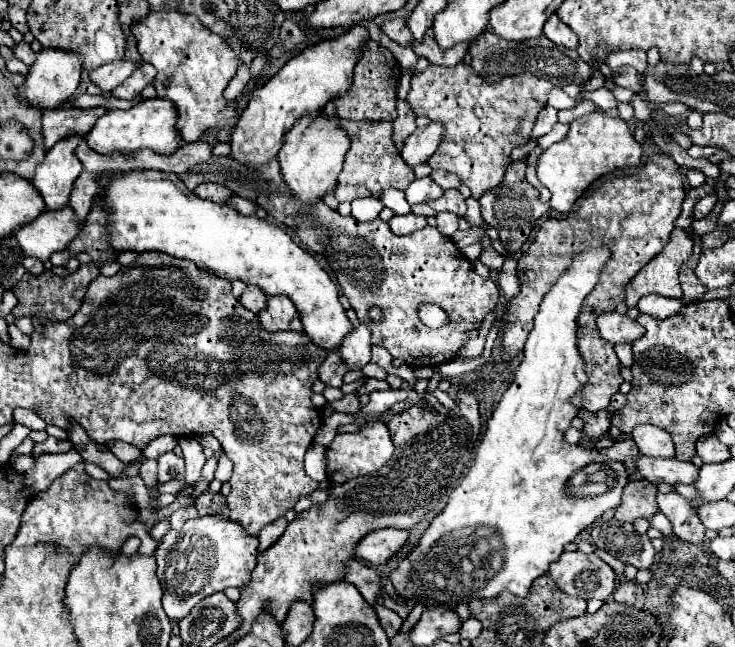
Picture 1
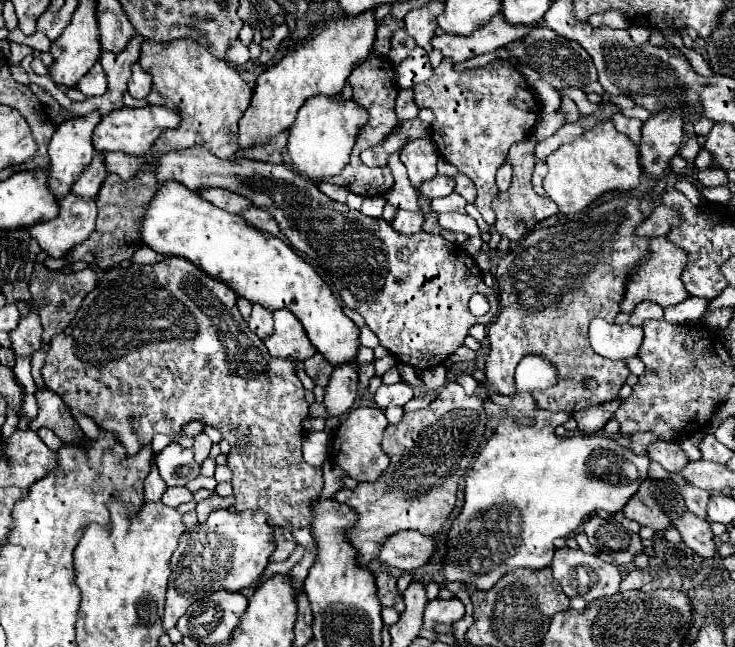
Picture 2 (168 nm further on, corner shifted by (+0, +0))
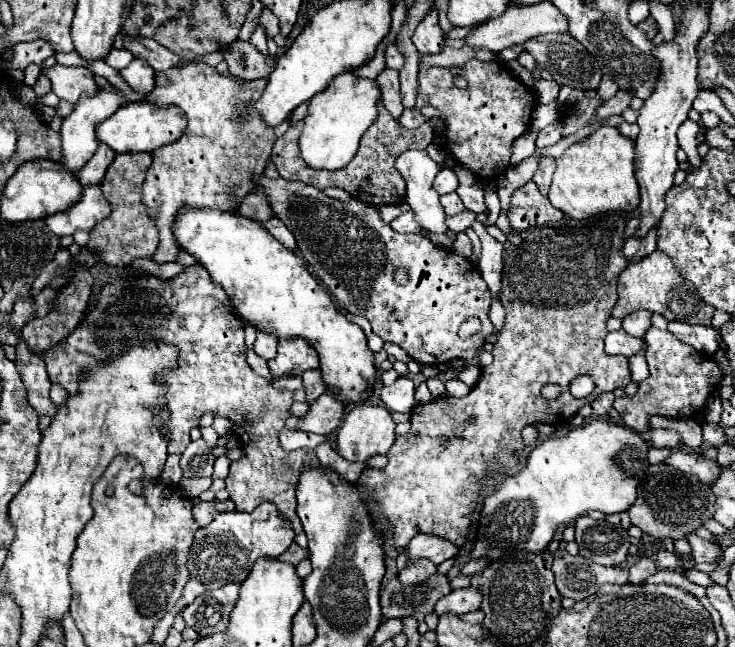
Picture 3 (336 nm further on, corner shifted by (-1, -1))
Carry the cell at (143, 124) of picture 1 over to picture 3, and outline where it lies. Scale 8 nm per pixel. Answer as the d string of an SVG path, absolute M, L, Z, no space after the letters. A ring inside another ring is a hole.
M148 101L142 103L126 103L114 115L110 115L104 123L96 127L96 135L100 143L106 143L116 153L152 153L154 149L168 145L170 141L178 141L186 129L186 117L182 117L180 109L172 107L156 107Z

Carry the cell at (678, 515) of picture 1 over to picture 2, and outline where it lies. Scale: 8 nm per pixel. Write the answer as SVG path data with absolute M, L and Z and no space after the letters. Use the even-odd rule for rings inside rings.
M685 510L681 516L673 520L673 526L679 530L683 542L697 552L703 558L711 558L715 554L715 542L713 542L713 532L707 520L695 516L693 512Z

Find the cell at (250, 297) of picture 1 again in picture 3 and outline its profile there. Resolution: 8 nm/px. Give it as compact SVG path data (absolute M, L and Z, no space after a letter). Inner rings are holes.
M258 331L258 339L256 339L256 343L254 343L254 351L256 351L258 357L262 357L262 359L266 359L266 361L274 359L276 345L278 345L278 341L276 341L272 335Z

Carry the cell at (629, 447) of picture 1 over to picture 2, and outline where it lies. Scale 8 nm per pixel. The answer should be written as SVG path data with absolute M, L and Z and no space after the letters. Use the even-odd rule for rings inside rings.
M651 432L633 434L633 436L631 436L631 446L629 446L629 450L635 452L635 454L645 454L647 444L651 444L651 442L655 442L655 440L657 440L657 438L655 438L655 434L651 434Z

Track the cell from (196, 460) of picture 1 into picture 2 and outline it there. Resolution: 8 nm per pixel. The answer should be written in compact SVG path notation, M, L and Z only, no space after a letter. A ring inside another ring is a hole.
M201 432L201 434L195 438L193 450L195 450L195 460L201 464L201 462L209 456L209 450L211 450L211 440L209 440L209 438Z

